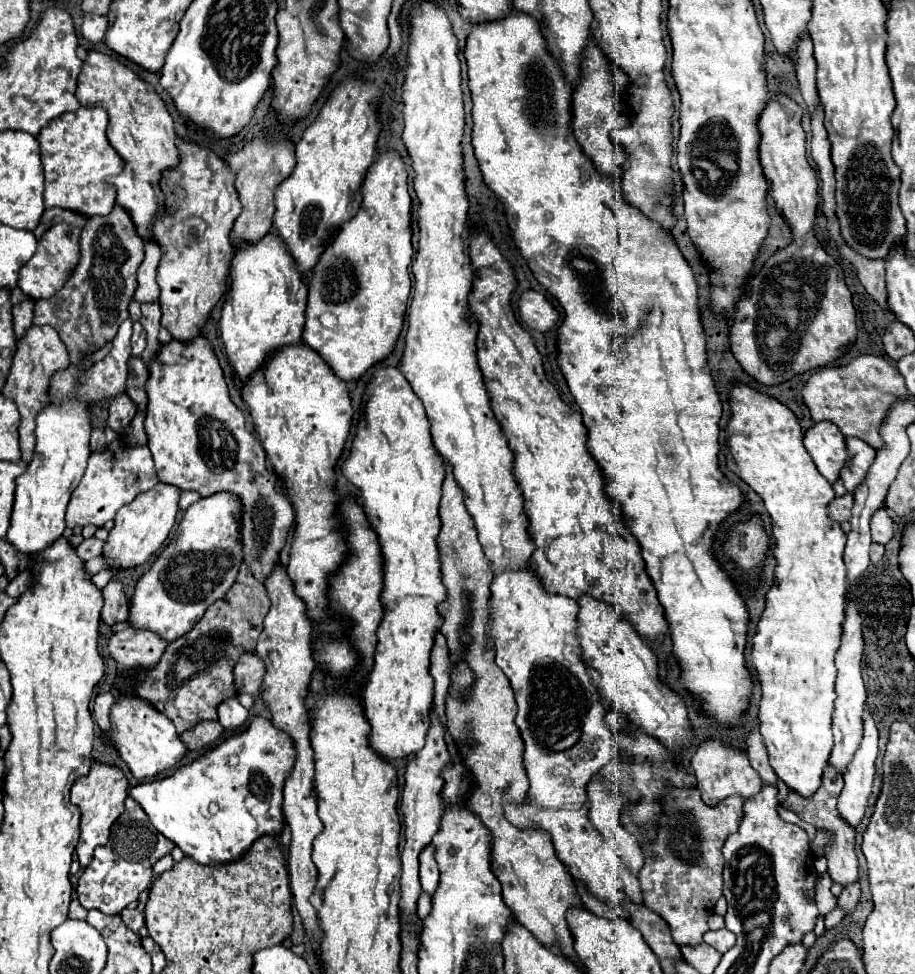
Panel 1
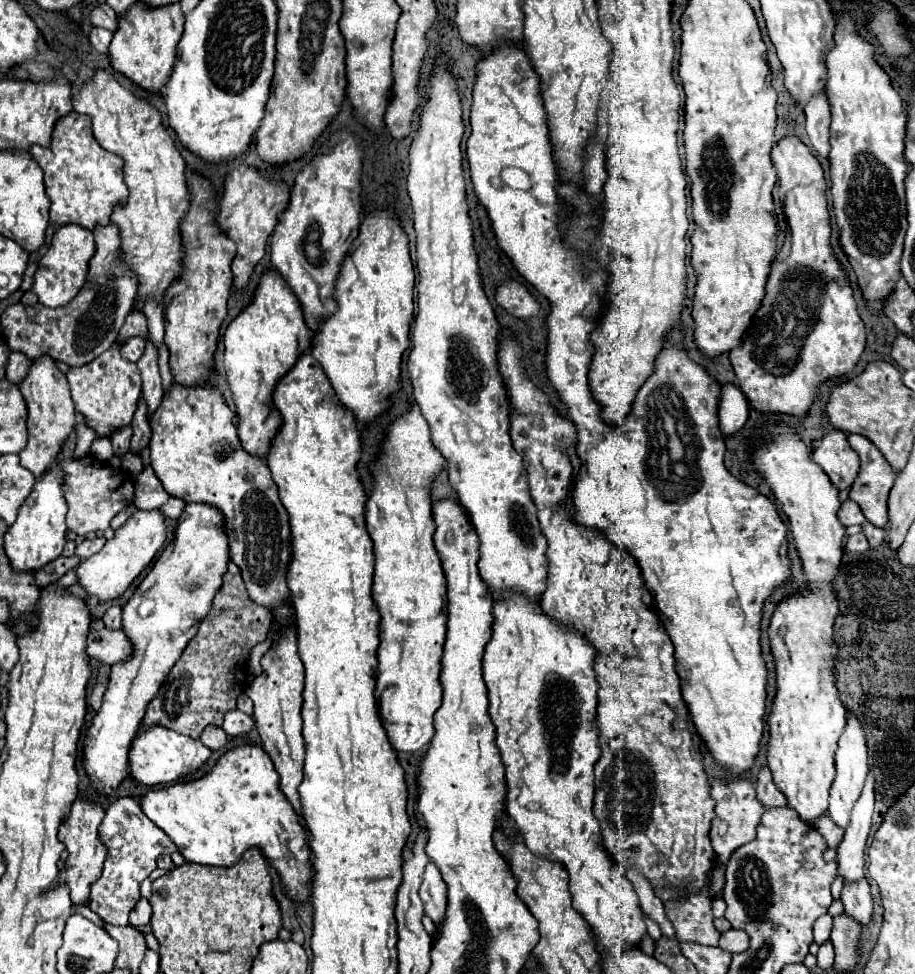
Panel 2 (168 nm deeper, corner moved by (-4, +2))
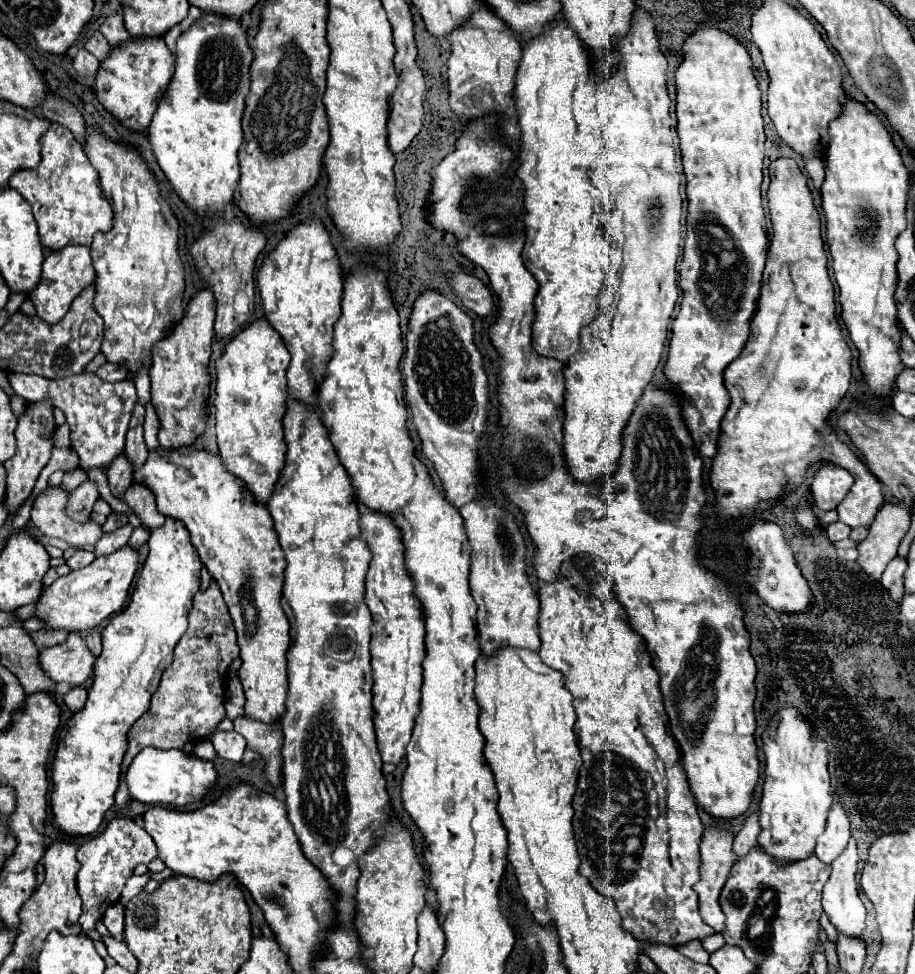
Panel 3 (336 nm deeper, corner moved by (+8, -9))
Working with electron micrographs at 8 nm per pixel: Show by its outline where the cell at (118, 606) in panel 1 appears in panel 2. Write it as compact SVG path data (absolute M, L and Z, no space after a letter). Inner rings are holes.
M118 604L110 606L108 612L102 616L102 622L104 622L104 626L108 630L118 630L120 624L122 624L122 608Z

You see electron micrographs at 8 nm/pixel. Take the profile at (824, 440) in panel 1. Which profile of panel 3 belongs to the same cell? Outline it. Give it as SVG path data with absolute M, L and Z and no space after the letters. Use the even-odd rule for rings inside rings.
M824 463L814 473L814 481L810 487L816 509L818 511L836 509L838 503L848 495L852 483L854 483L854 477L850 471L834 463Z

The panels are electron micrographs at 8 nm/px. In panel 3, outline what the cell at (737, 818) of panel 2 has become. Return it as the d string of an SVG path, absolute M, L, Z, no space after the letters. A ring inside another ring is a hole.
M716 819L712 827L708 827L704 831L704 837L700 841L700 855L702 855L702 863L700 863L700 881L694 885L696 893L698 893L698 907L700 907L700 915L702 919L714 927L714 931L722 931L724 929L724 913L718 905L718 895L720 895L720 889L724 887L726 879L728 879L728 871L732 869L732 865L736 863L738 855L732 851L732 841L734 841L734 835L732 831L728 829L728 821L722 821L722 819Z

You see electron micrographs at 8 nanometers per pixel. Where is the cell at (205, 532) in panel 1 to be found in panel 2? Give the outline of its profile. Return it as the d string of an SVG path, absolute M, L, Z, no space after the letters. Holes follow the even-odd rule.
M186 504L176 522L174 540L168 542L148 576L122 608L122 630L128 634L134 650L128 660L112 666L102 706L92 716L82 748L82 768L98 794L116 794L120 782L128 776L128 752L142 724L148 700L156 696L172 664L182 656L188 640L196 636L200 620L210 612L228 562L228 538L222 528L222 514L208 504Z

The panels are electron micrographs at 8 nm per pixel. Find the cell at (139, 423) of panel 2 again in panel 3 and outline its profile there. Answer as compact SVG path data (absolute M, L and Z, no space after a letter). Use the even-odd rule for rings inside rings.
M124 453L118 455L118 457L110 463L110 467L106 469L108 485L110 485L110 489L112 489L112 493L114 493L116 497L120 497L120 495L128 489L128 485L132 483L132 471L134 471L132 461L130 461Z

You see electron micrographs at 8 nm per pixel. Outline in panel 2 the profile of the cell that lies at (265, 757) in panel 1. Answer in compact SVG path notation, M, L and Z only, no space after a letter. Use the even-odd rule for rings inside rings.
M260 746L228 750L216 766L196 782L152 790L142 798L142 812L162 828L186 862L206 866L230 866L248 848L260 848L278 872L284 894L294 902L310 900L312 852L308 834L288 798L280 792L280 778L272 760Z

